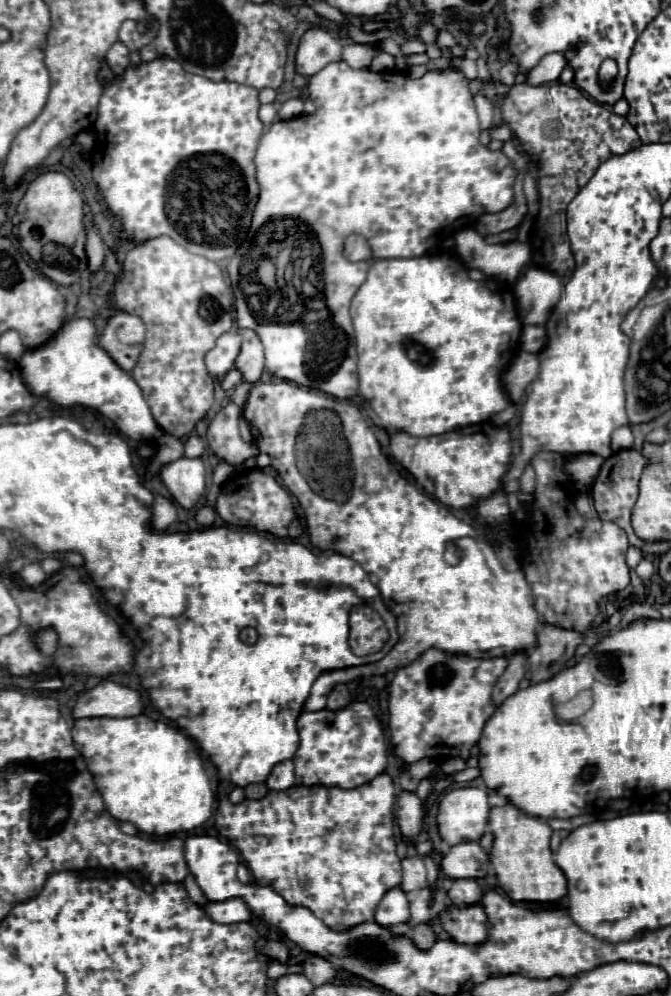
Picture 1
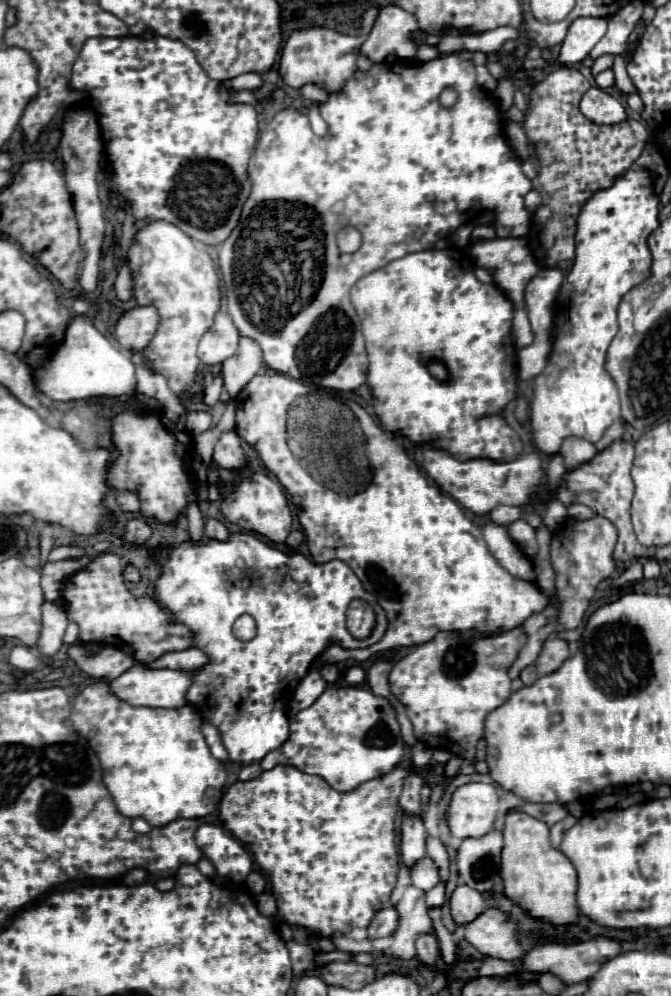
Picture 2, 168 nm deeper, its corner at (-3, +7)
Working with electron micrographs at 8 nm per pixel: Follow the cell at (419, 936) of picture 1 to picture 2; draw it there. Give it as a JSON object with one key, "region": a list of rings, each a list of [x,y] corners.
{"region":[[[422,934],[416,942],[416,948],[418,948],[418,958],[426,964],[426,966],[432,966],[436,960],[438,960],[438,940],[436,936],[430,936],[430,934]]]}

